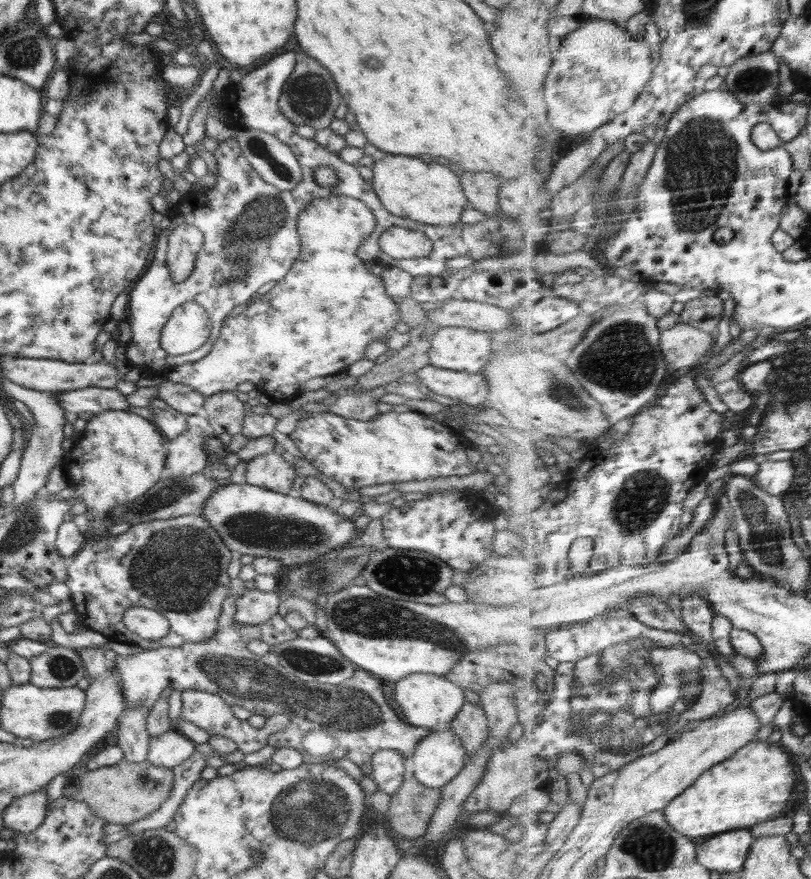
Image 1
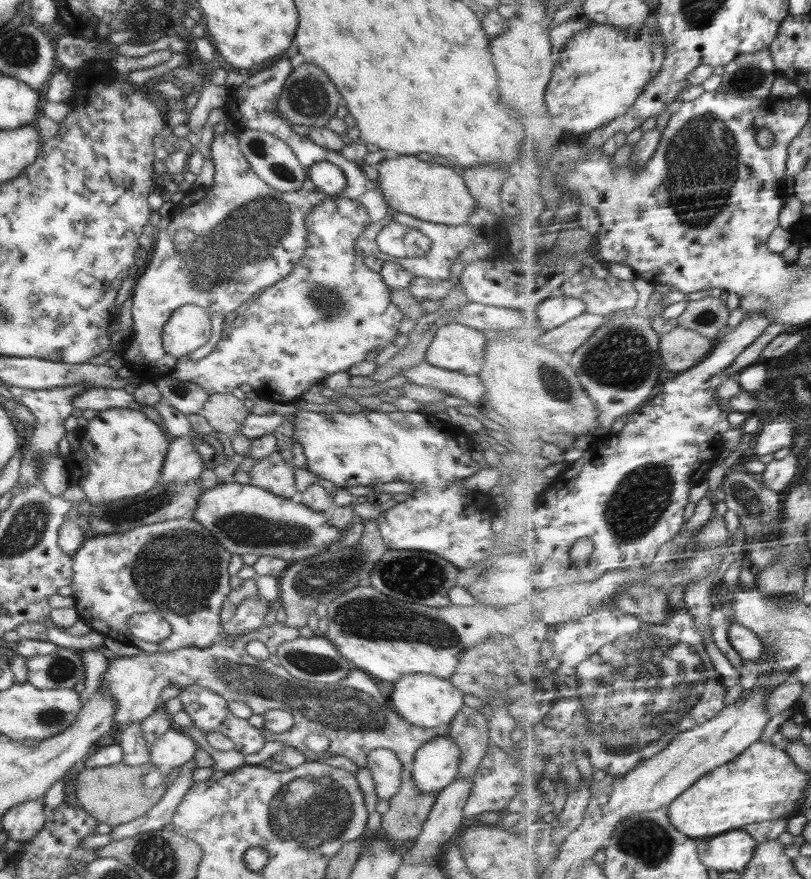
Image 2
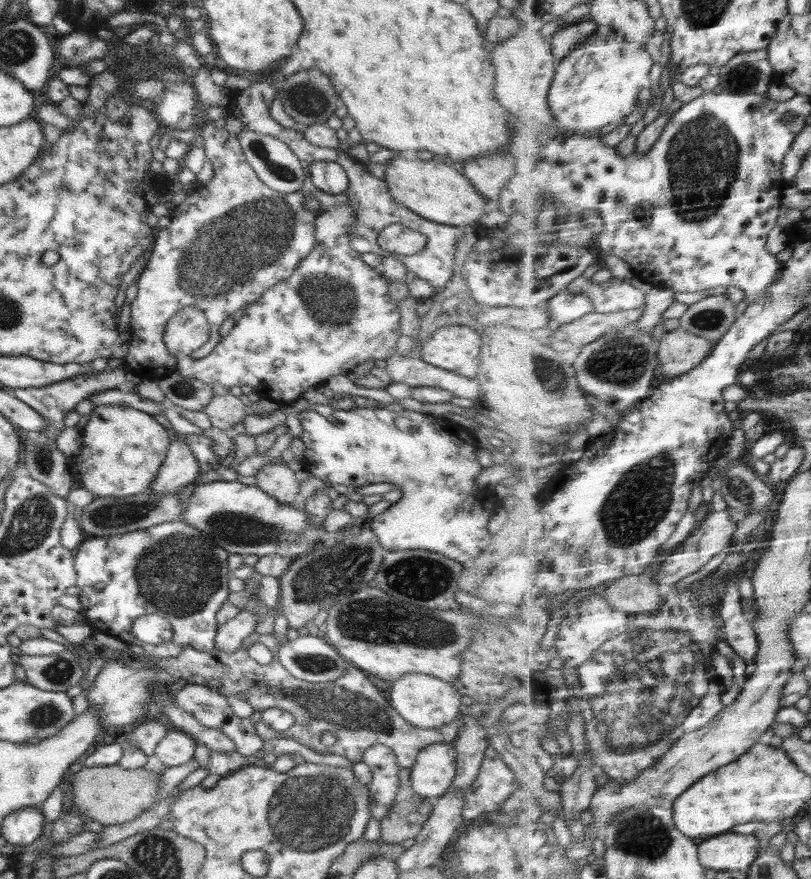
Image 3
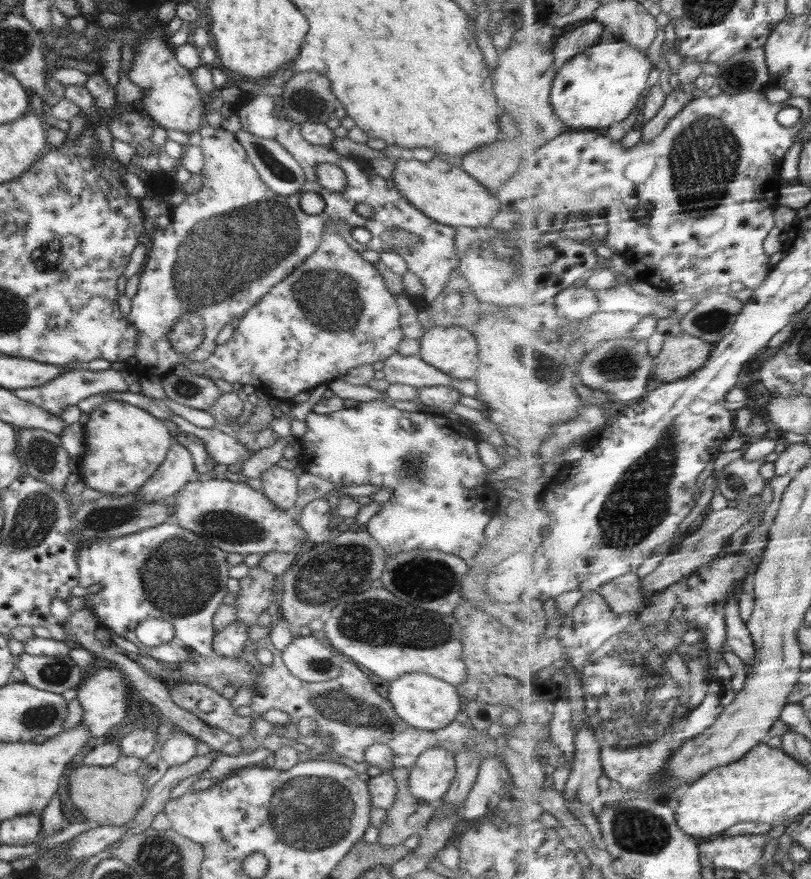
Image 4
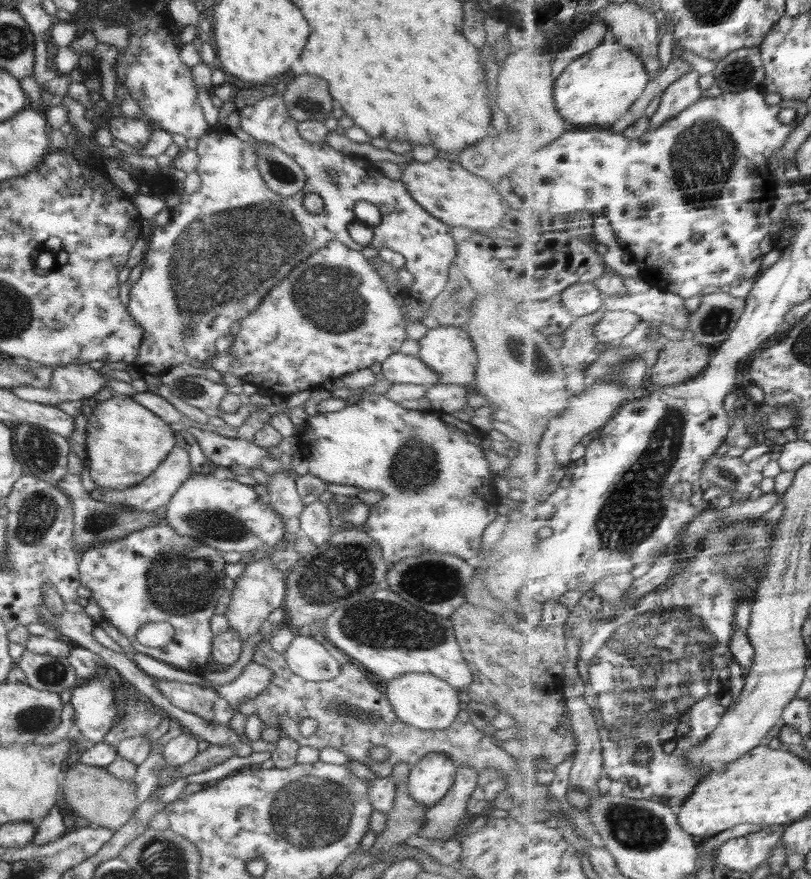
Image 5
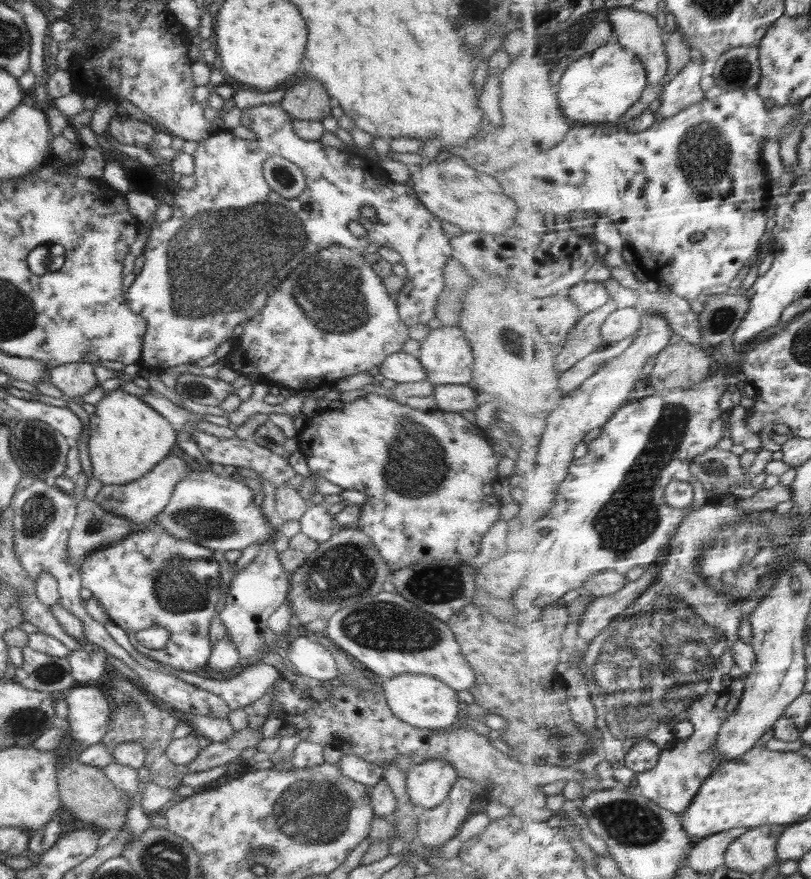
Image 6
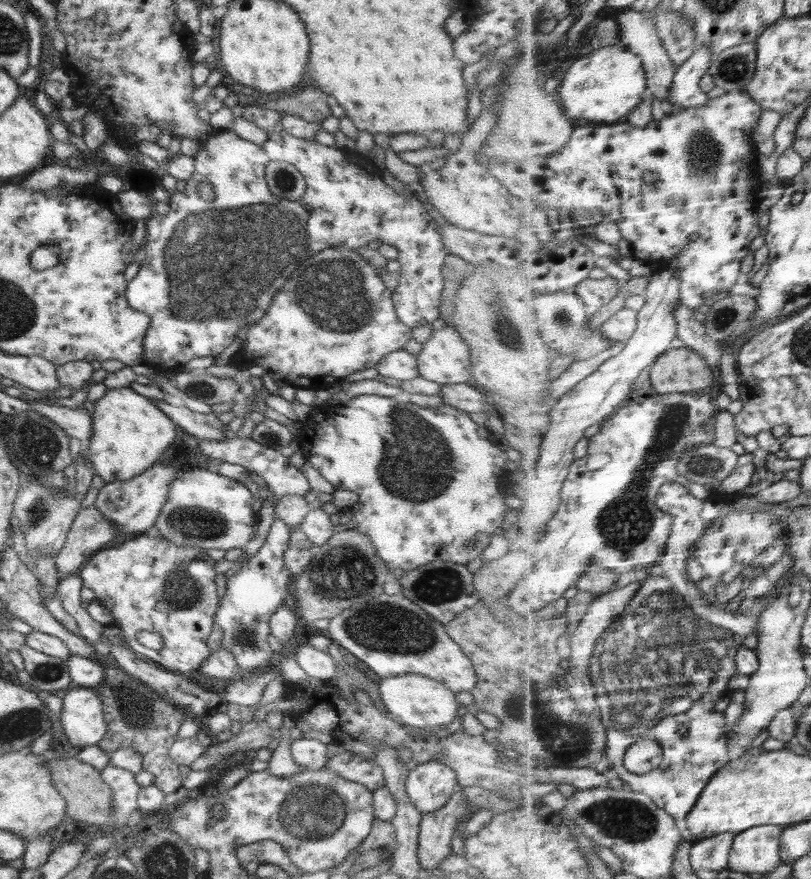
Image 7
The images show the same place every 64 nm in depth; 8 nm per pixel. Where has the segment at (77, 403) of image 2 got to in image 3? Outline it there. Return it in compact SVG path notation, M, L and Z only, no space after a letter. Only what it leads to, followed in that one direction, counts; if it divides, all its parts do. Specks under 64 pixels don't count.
M127 387L123 389L118 388L96 392L95 394L87 396L87 399L92 401L94 407L122 405L144 412L148 415L163 414L163 407L165 405L139 398L136 393L133 394L132 392L129 392Z

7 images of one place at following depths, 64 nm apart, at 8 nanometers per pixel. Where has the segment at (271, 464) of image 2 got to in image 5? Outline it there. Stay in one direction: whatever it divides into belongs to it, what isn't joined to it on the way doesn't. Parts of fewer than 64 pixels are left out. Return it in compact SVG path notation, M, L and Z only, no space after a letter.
M276 472L269 478L266 486L269 506L286 520L298 518L305 505L296 491L295 475L287 472Z

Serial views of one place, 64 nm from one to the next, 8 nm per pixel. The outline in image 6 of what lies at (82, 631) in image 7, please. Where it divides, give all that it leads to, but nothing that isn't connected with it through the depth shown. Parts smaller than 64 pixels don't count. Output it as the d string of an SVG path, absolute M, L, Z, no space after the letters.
M82 471L75 476L73 482L75 488L72 495L60 490L56 484L49 485L32 476L23 476L20 483L16 485L16 491L14 491L14 497L12 497L9 506L14 512L11 520L13 548L14 553L18 556L18 562L24 568L24 572L28 574L30 582L36 584L40 572L50 572L58 584L61 606L82 620L86 639L104 648L104 651L108 651L110 655L114 655L114 657L124 661L128 667L134 669L141 679L140 682L144 684L153 698L164 703L167 707L172 706L172 708L186 713L208 716L208 718L228 718L228 714L231 712L230 707L220 696L209 690L187 684L174 676L167 676L161 674L162 672L152 672L152 670L144 668L140 662L136 662L122 646L112 639L102 622L92 619L86 613L84 600L80 597L82 584L79 564L74 565L68 561L67 550L69 535L75 523L76 503L80 497L85 496L87 478L84 472Z

